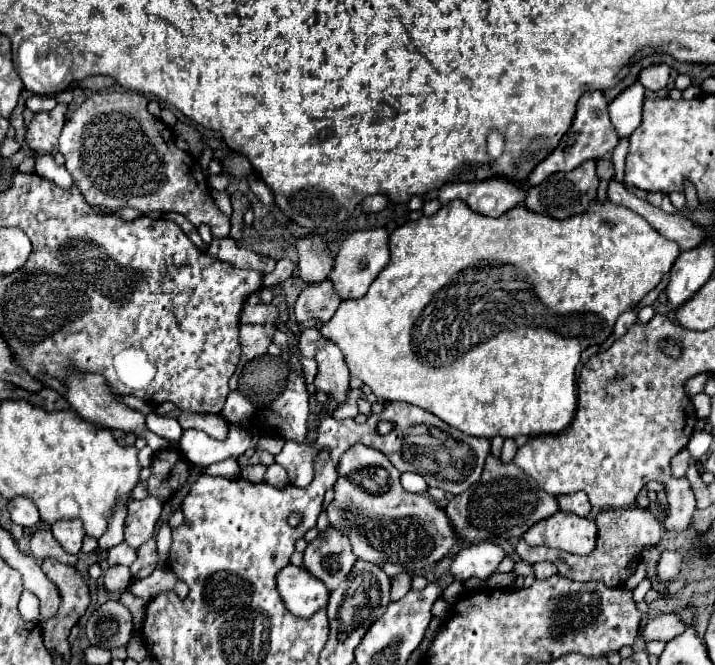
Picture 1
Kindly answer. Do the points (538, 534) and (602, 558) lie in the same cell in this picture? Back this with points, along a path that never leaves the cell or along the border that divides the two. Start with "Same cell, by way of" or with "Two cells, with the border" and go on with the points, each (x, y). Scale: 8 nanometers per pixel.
Two cells, with the border (551, 549), (566, 551), (575, 555), (590, 555), (594, 552), (596, 542), (598, 541), (598, 525), (594, 519)

